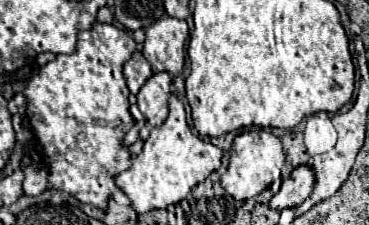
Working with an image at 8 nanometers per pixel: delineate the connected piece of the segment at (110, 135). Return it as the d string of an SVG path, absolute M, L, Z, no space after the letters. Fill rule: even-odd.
M96 22L92 30L78 34L76 52L72 54L58 54L54 62L44 64L38 74L34 74L24 90L28 98L26 116L28 122L38 138L38 142L44 146L44 156L50 162L48 168L48 180L52 188L64 190L78 198L80 202L88 202L96 208L104 208L112 192L116 190L114 176L130 168L130 154L122 146L124 134L134 126L134 118L128 110L128 86L122 74L124 62L134 54L136 42L134 34L126 28L114 26L114 24L100 24ZM112 120L120 120L120 126L106 126Z

